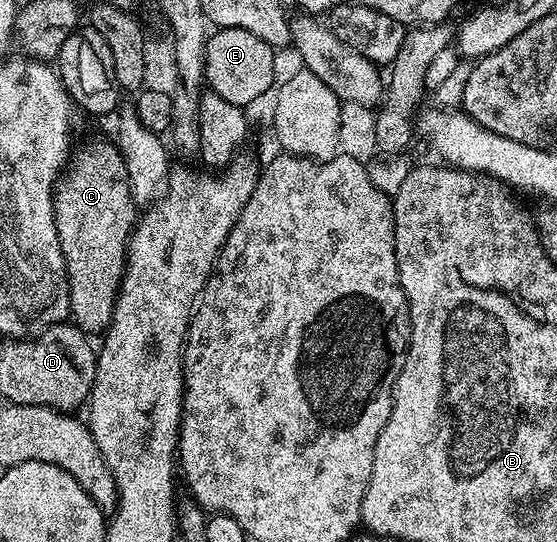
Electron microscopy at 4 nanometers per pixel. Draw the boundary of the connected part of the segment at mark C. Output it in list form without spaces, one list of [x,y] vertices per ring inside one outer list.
[[[90,141],[73,150],[64,172],[54,187],[54,218],[56,235],[60,239],[60,251],[66,264],[68,295],[70,296],[70,317],[87,335],[105,334],[114,315],[114,304],[118,298],[118,288],[126,270],[126,244],[136,224],[136,206],[132,199],[128,167],[120,155],[117,144],[110,141]]]

